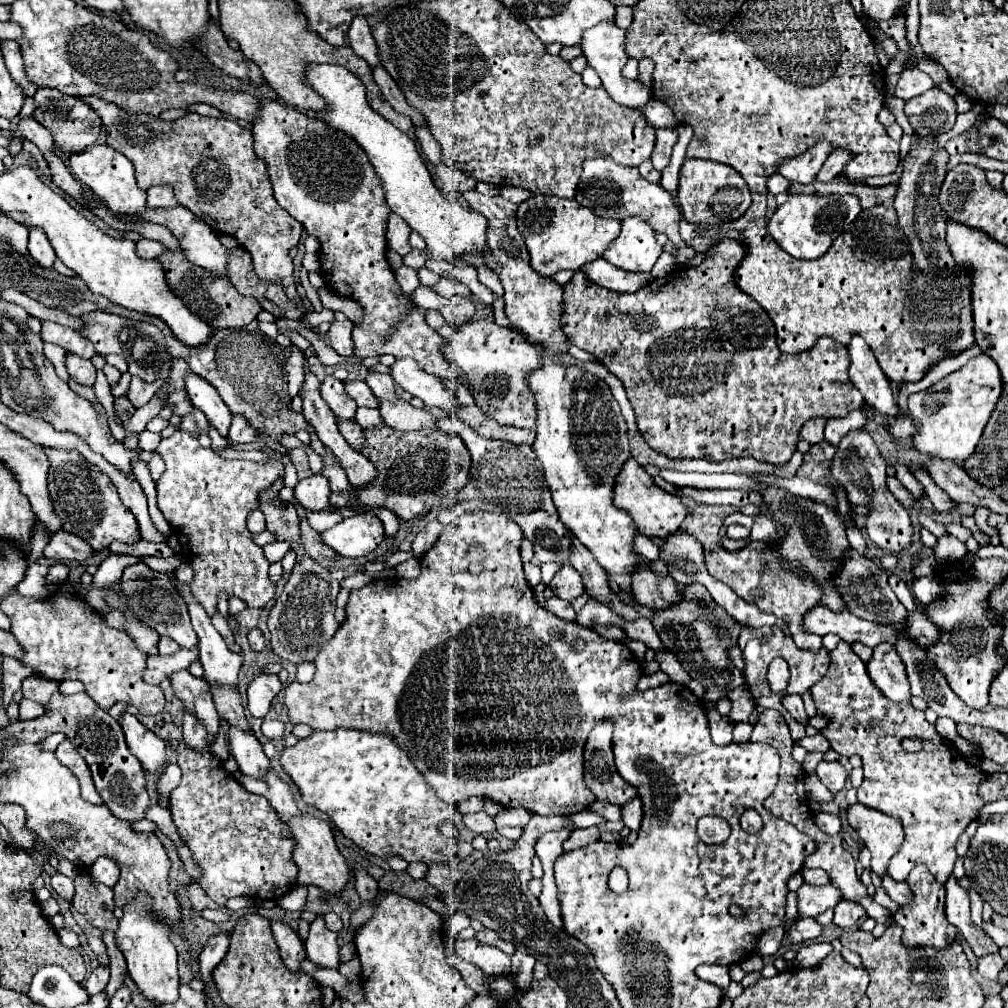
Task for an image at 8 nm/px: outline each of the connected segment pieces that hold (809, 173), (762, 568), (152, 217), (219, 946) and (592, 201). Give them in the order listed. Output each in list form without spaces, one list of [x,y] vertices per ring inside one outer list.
[[[819,141],[819,143],[813,145],[807,153],[799,155],[799,157],[793,157],[793,159],[783,159],[783,161],[777,165],[777,171],[775,171],[775,173],[783,175],[785,179],[791,179],[791,181],[811,183],[811,181],[815,181],[817,171],[821,169],[823,161],[829,157],[831,151],[833,151],[831,143]]]
[[[697,505],[697,511],[691,511],[687,515],[687,519],[681,525],[683,533],[691,533],[699,543],[703,543],[703,551],[705,551],[705,567],[709,571],[709,575],[725,585],[729,585],[743,601],[757,605],[761,611],[765,613],[773,613],[775,617],[783,619],[795,639],[795,645],[801,649],[809,649],[809,651],[819,651],[821,645],[821,637],[805,633],[801,623],[803,623],[803,615],[805,611],[813,609],[815,605],[819,605],[819,587],[813,585],[813,581],[801,579],[799,573],[785,569],[783,561],[779,559],[779,555],[771,549],[765,547],[765,543],[749,543],[737,551],[727,551],[720,542],[719,530],[723,525],[724,519],[737,511],[738,509],[732,505]]]
[[[175,207],[175,209],[149,208],[145,213],[140,213],[139,215],[133,214],[133,217],[138,216],[147,219],[147,221],[151,221],[151,223],[165,225],[165,227],[179,239],[185,257],[187,257],[193,265],[197,265],[197,267],[201,267],[201,269],[205,269],[205,271],[209,271],[213,277],[229,279],[227,273],[225,273],[225,267],[227,267],[227,263],[229,263],[229,249],[219,241],[217,233],[215,233],[213,229],[209,229],[207,223],[203,223],[203,219],[197,219],[197,217],[195,217],[191,211],[187,211],[185,207]]]
[[[215,933],[209,937],[207,945],[203,947],[203,953],[199,957],[199,967],[201,967],[201,975],[205,979],[205,983],[211,987],[213,979],[211,979],[211,971],[213,967],[219,965],[219,961],[225,957],[227,949],[231,943],[231,933]]]
[[[597,155],[595,159],[587,159],[583,163],[583,173],[581,173],[581,181],[577,187],[577,195],[575,199],[583,205],[589,207],[591,211],[595,211],[597,217],[607,217],[607,219],[627,219],[627,217],[641,217],[645,219],[653,231],[657,233],[665,233],[669,237],[669,241],[675,245],[677,253],[675,259],[679,265],[687,263],[689,259],[693,259],[697,253],[693,247],[689,247],[681,235],[679,235],[679,221],[681,221],[681,207],[677,207],[675,197],[665,191],[661,187],[661,183],[649,183],[645,181],[637,169],[633,167],[621,167],[615,165],[615,161],[611,157],[605,155]]]

